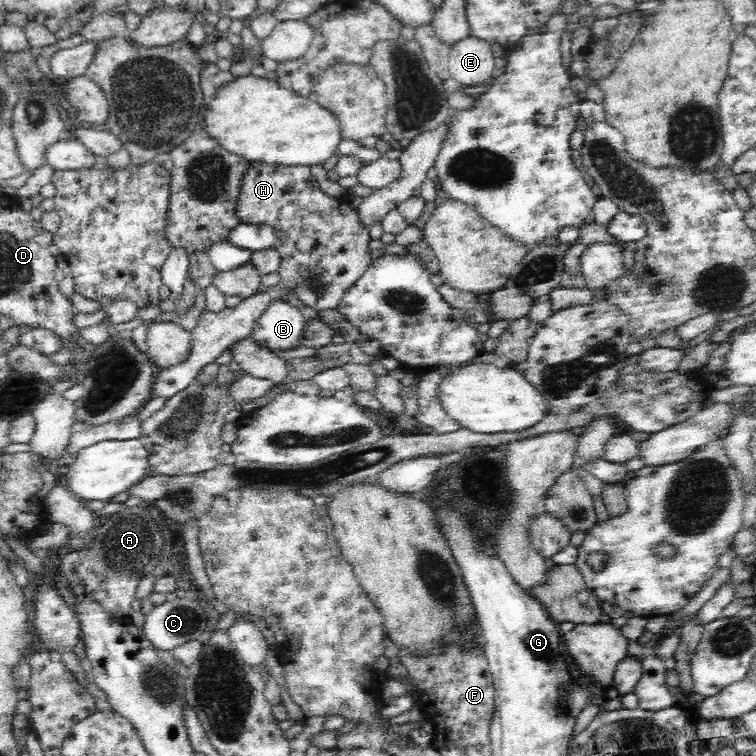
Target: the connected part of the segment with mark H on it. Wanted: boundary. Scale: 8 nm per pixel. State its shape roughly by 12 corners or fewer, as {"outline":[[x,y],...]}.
{"outline":[[252,162],[243,223],[278,230],[280,284],[338,308],[373,259],[347,196]]}

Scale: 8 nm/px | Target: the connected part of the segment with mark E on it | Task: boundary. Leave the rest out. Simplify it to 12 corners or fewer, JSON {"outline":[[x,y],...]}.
{"outline":[[470,36],[452,46],[448,68],[464,87],[492,76],[490,44]]}

